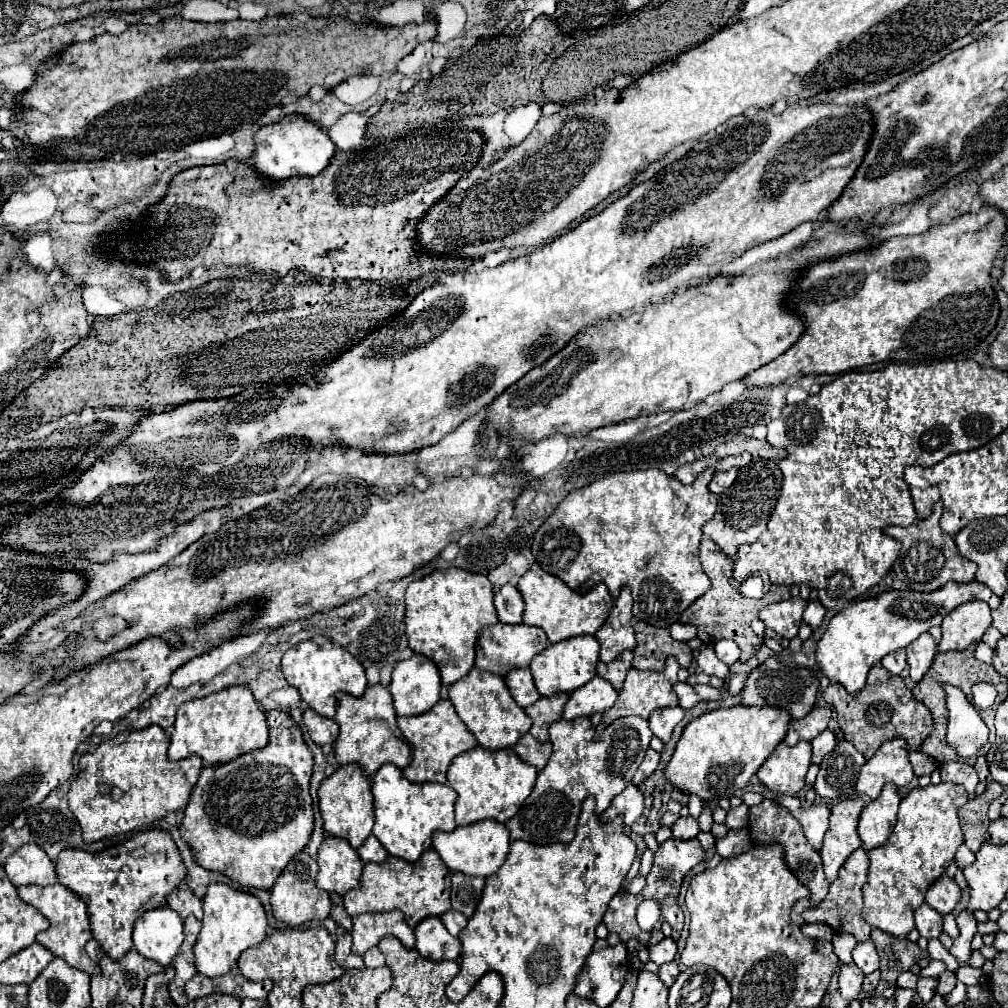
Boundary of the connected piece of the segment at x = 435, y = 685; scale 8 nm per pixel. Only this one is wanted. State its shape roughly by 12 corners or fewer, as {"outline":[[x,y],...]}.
{"outline":[[425,655],[399,661],[389,689],[397,715],[441,699],[439,667]]}

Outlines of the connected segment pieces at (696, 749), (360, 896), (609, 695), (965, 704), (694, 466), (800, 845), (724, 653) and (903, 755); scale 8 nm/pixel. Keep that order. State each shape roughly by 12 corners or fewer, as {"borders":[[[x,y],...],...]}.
{"borders":[[[735,705],[691,721],[665,767],[701,801],[743,789],[789,715]],[[365,863],[343,895],[353,915],[401,911],[409,927],[451,909],[451,871],[417,863]],[[595,675],[575,689],[563,718],[603,713],[617,701],[617,689]],[[947,689],[947,741],[961,757],[987,743],[989,729],[965,695]],[[701,461],[681,467],[675,473],[681,483],[693,483],[701,469]],[[771,799],[749,809],[755,843],[785,845],[817,903],[829,883],[801,823]],[[729,639],[713,645],[725,665],[739,659],[739,647]],[[905,739],[885,741],[861,767],[857,793],[913,779]]]}

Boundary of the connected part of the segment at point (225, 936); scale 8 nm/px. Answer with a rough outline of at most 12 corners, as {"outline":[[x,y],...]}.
{"outline":[[211,883],[193,949],[197,971],[221,977],[265,939],[255,895]]}

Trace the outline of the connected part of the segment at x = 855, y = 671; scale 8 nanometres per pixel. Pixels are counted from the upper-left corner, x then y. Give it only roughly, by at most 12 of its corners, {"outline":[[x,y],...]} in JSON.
{"outline":[[979,581],[883,591],[839,611],[815,659],[857,693],[867,671],[955,607],[1001,597]]}

